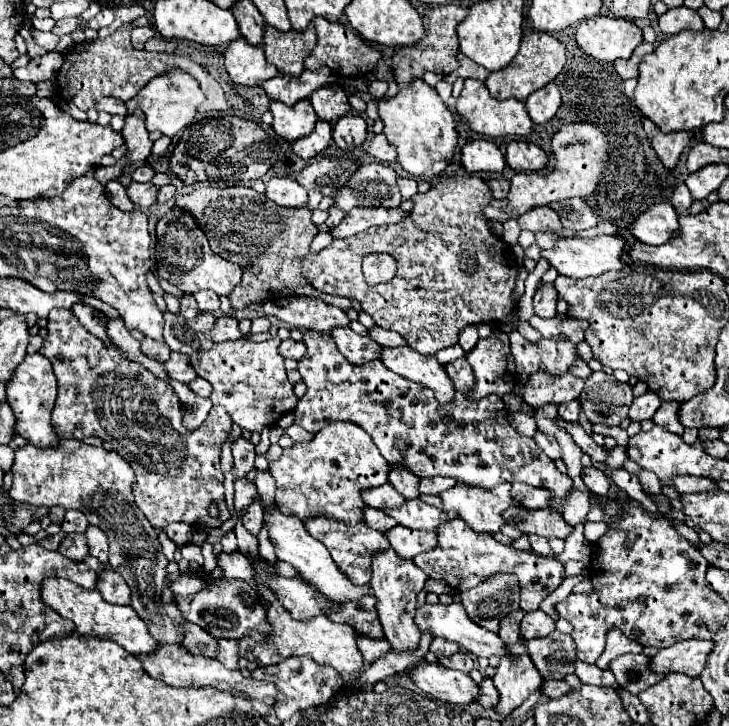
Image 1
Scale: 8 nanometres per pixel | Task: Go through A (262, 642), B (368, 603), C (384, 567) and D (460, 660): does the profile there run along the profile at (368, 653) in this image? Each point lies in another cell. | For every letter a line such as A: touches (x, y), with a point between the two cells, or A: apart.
A: touches (359, 651)
B: touches (370, 637)
C: touches (388, 641)
D: apart

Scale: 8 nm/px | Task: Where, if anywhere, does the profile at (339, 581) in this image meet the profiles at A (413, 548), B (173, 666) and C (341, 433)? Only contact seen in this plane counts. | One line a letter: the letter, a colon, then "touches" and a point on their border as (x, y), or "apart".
A: apart
B: apart
C: touches (287, 513)

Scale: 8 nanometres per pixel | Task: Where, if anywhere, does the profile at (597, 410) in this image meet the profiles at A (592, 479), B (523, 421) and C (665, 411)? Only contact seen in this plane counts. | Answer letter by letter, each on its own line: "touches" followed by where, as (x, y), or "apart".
A: apart
B: apart
C: apart

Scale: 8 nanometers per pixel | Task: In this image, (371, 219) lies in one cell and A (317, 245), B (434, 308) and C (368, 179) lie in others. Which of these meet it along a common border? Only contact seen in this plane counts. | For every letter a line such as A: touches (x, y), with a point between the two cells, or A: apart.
A: touches (330, 234)
B: touches (371, 227)
C: touches (372, 206)

